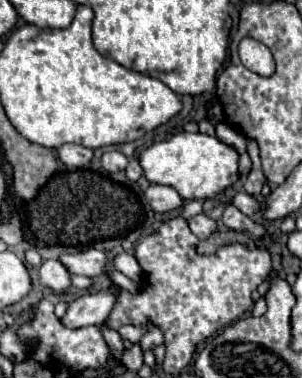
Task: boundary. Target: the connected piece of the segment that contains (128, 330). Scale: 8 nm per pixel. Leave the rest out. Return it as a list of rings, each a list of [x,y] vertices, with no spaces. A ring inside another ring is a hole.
[[[123,325],[119,328],[119,334],[123,339],[128,340],[131,344],[140,341],[145,333],[153,329],[153,326],[134,327],[132,325]]]

